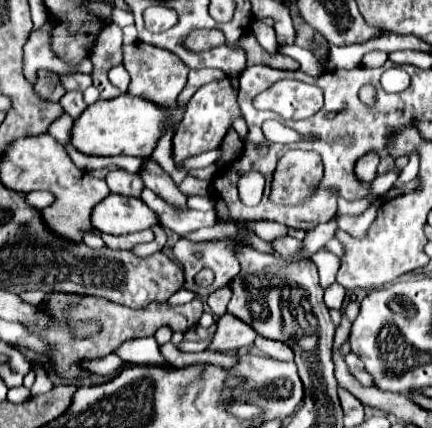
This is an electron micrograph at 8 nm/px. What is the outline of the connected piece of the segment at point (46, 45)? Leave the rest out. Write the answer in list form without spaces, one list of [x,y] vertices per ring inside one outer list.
[[[46,21],[46,25],[41,27],[40,29],[31,32],[26,44],[23,47],[23,57],[22,57],[22,65],[24,65],[24,77],[28,79],[28,81],[32,81],[32,85],[34,85],[34,81],[38,79],[38,71],[40,69],[48,69],[48,71],[52,71],[52,73],[58,73],[58,75],[70,75],[71,73],[81,72],[84,74],[91,74],[93,70],[93,64],[90,61],[90,57],[87,57],[76,66],[69,65],[68,63],[62,61],[60,58],[56,57],[52,50],[50,49],[50,27],[52,27],[52,21]]]

